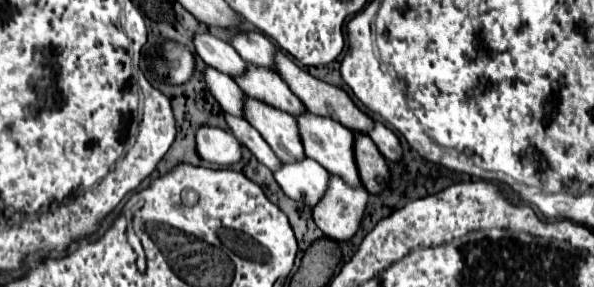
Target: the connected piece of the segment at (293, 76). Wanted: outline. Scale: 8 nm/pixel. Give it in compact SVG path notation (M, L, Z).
M277 50L275 62L277 62L277 72L281 74L281 78L283 78L283 80L287 82L287 86L303 100L303 104L307 106L309 112L313 112L313 114L317 114L317 116L323 116L323 118L337 120L337 122L341 122L343 126L347 126L351 132L369 134L369 132L373 130L373 124L375 124L375 122L373 122L367 114L363 114L363 112L353 104L353 100L347 96L345 90L341 90L341 88L337 88L337 86L331 86L331 84L327 84L327 82L323 82L323 80L313 78L309 72L301 70L293 60L289 60L289 58L287 58L285 54L281 54L279 50Z

